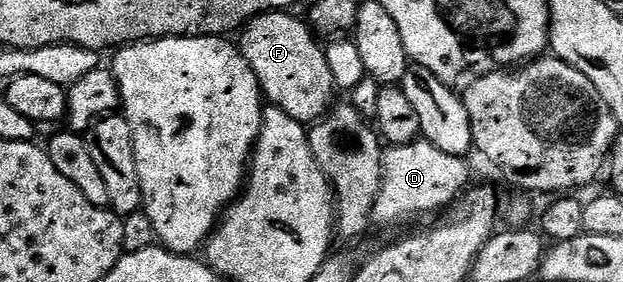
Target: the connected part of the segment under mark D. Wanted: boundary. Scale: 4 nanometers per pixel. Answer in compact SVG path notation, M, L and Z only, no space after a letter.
M421 138L412 144L387 147L382 153L382 185L374 203L373 223L402 224L425 212L449 209L471 183L466 163L463 157L444 154L444 150L436 150L436 146Z

